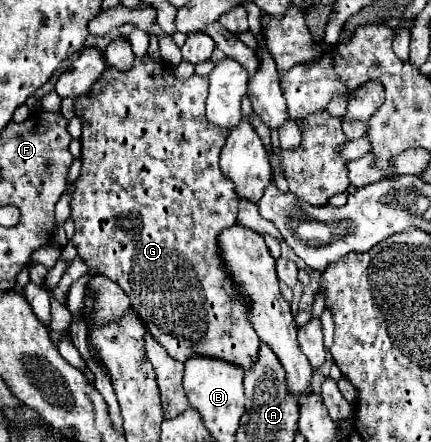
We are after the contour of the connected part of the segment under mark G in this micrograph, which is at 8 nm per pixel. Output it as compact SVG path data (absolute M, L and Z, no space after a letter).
M151 55L135 57L133 67L129 71L119 71L111 67L105 61L105 73L95 81L93 89L89 89L87 95L75 99L75 115L83 121L83 135L81 135L81 175L75 181L75 191L71 193L71 219L75 223L75 235L73 243L77 245L79 257L89 265L89 269L95 269L109 277L111 281L117 281L125 293L129 293L131 305L145 321L149 333L153 333L153 339L161 343L167 353L177 361L187 361L189 357L203 355L203 357L217 357L235 365L241 365L243 369L249 369L251 363L257 359L259 351L259 337L245 315L245 305L237 297L237 289L229 275L225 273L225 267L221 263L221 255L217 251L217 237L229 224L235 224L237 219L237 193L233 181L229 181L219 167L219 153L225 145L225 137L229 137L229 129L221 129L217 125L211 125L205 121L205 99L207 99L207 79L193 75L187 81L175 79L171 65L165 61L155 61Z

